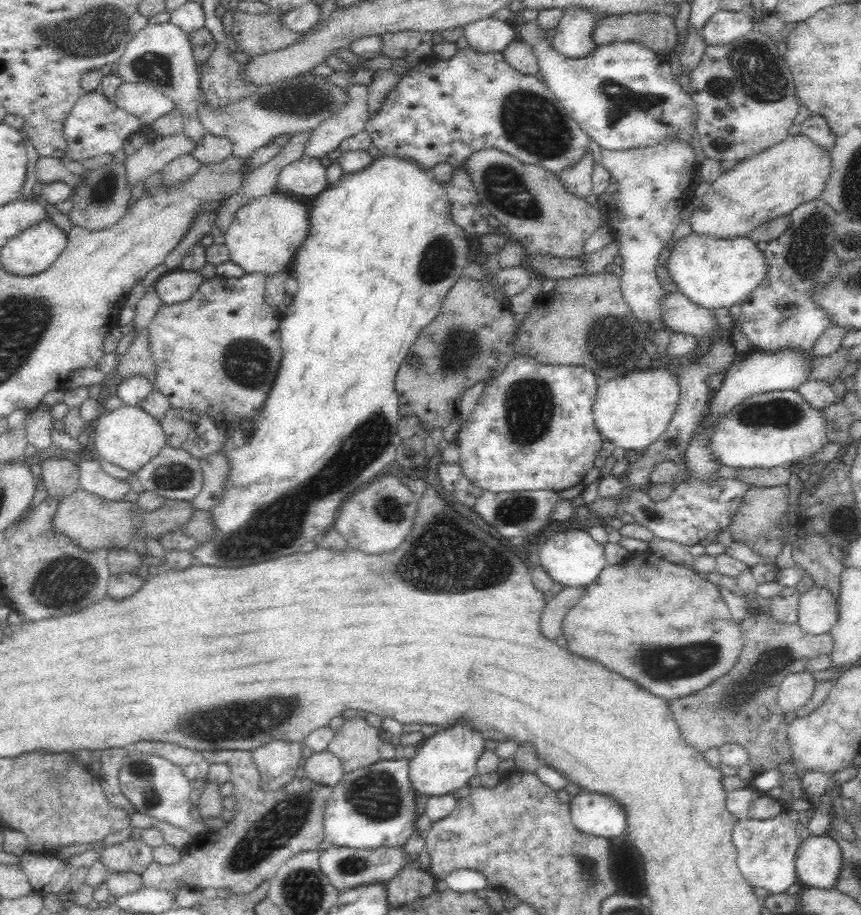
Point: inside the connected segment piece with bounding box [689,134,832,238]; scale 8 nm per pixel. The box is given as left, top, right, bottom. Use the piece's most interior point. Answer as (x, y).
(771, 184)

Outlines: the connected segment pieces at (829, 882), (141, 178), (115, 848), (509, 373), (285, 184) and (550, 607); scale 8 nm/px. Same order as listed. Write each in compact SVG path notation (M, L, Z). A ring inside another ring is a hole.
M827 834L804 839L795 856L795 873L803 886L832 889L841 869L841 848Z
M183 132L164 138L158 137L125 159L126 181L130 187L135 187L139 182L144 183L154 173L162 171L172 160L191 154L194 150L196 141L188 139Z
M129 837L121 843L105 847L99 859L107 874L128 871L141 875L153 861L152 850L141 838L135 840Z
M514 356L502 374L494 376L485 385L483 393L477 400L476 407L471 412L470 418L461 424L461 429L456 435L455 443L459 446L459 463L461 464L465 477L478 488L489 490L490 492L518 492L532 490L551 490L554 494L576 486L584 476L594 468L594 460L598 456L602 446L603 437L596 429L593 416L593 404L596 396L596 376L592 370L584 366L556 366L556 364L540 364L533 356Z
M303 155L288 164L275 180L277 192L287 192L294 197L314 196L327 190L327 161Z
M564 586L558 594L550 595L540 618L540 633L554 641L560 634L564 615L576 606L586 588Z

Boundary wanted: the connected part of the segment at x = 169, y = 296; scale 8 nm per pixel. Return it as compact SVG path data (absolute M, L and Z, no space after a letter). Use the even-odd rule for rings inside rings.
M176 268L164 274L154 285L156 292L164 305L176 304L188 300L198 291L200 284L206 280L198 270L187 271Z

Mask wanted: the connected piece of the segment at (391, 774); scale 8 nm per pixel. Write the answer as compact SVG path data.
M380 760L350 773L345 773L333 786L326 805L324 834L332 845L348 848L382 848L403 846L416 830L416 798L409 774L409 761Z

